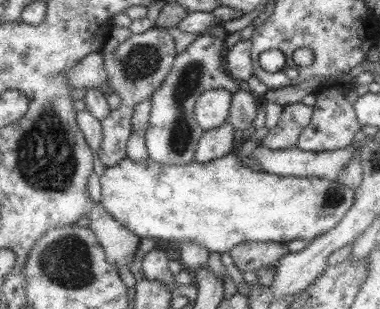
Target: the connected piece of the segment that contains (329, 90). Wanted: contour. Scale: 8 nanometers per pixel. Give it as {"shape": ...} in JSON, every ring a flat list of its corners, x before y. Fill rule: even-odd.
{"shape":[[350,83,323,85,314,91,316,97,309,124,302,129,296,140,296,147,302,151,330,151,350,145,353,135,360,130,352,104,358,95]]}

